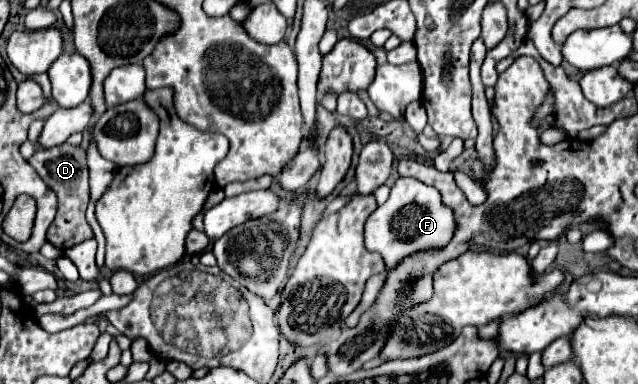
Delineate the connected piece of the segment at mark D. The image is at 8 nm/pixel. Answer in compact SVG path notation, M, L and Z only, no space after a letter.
M60 144L56 148L50 150L36 150L34 156L28 160L30 166L36 170L36 174L58 194L58 214L54 218L54 222L48 228L48 242L52 246L56 246L58 250L68 250L88 238L92 238L92 228L86 222L86 206L88 206L88 168L86 168L86 150L82 146L70 146L70 144Z

